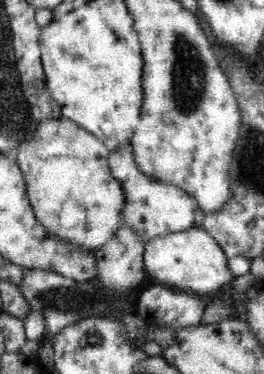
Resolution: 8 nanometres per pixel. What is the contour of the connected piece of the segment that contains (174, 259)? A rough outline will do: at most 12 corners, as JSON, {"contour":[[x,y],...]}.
{"contour":[[204,228],[145,244],[145,272],[208,301],[235,280]]}

